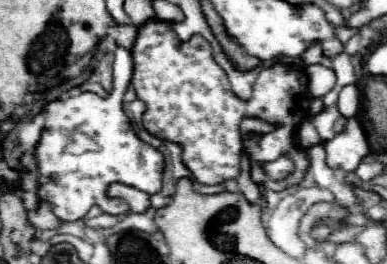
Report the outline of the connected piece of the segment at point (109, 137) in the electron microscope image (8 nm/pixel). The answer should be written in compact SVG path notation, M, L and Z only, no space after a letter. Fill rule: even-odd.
M118 47L114 59L114 91L102 99L96 93L82 93L78 97L70 97L66 101L52 101L46 105L46 125L42 137L36 145L36 161L42 175L50 177L58 187L62 199L52 203L54 215L60 221L78 221L82 219L92 205L98 205L104 213L120 215L128 213L128 209L118 209L118 199L110 199L106 195L112 183L124 183L136 187L144 193L158 193L162 187L162 171L164 157L154 147L146 145L136 137L130 127L126 113L122 111L123 97L132 79L134 63L128 49ZM75 129L86 133L90 139L98 143L98 151L86 151L84 155L68 157L66 145Z

